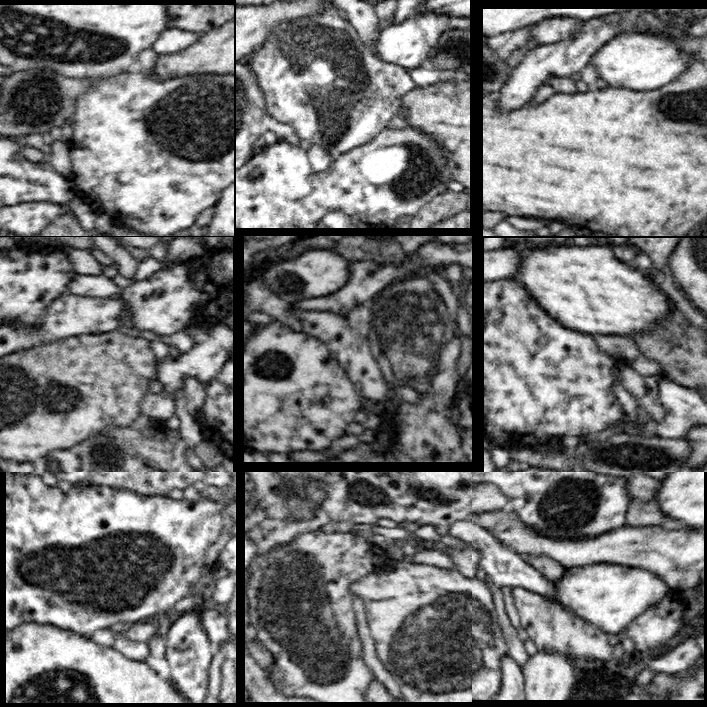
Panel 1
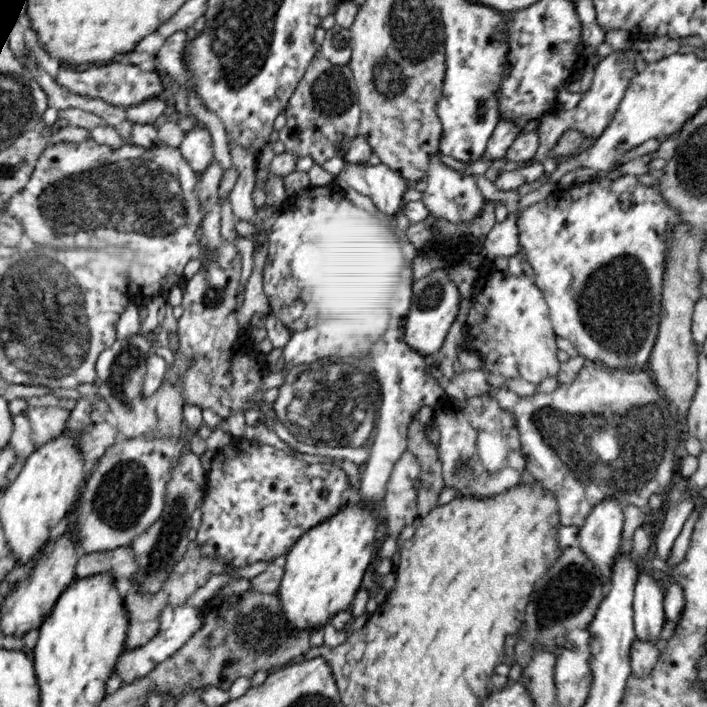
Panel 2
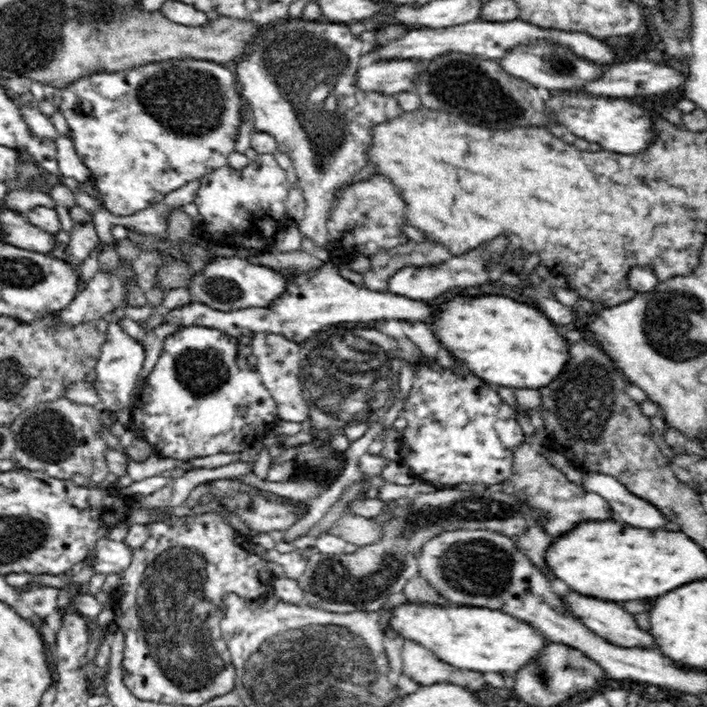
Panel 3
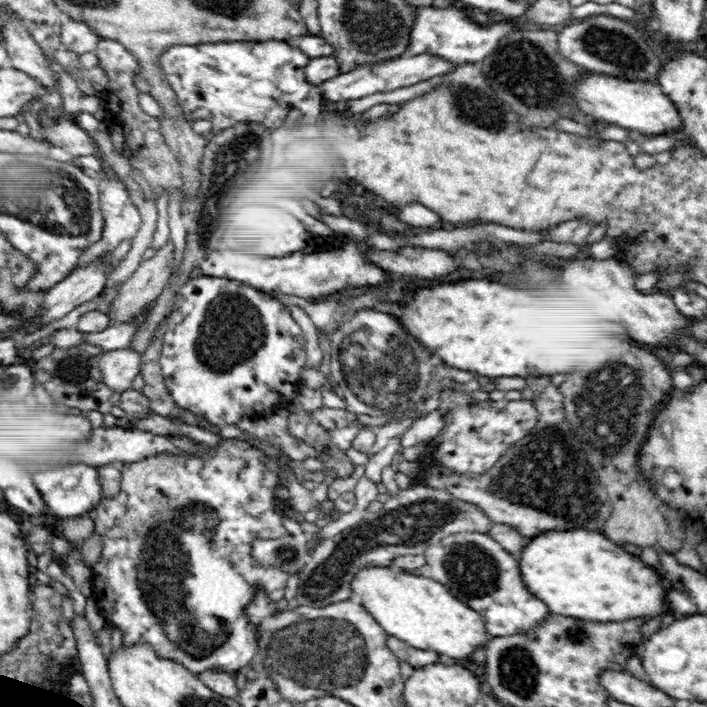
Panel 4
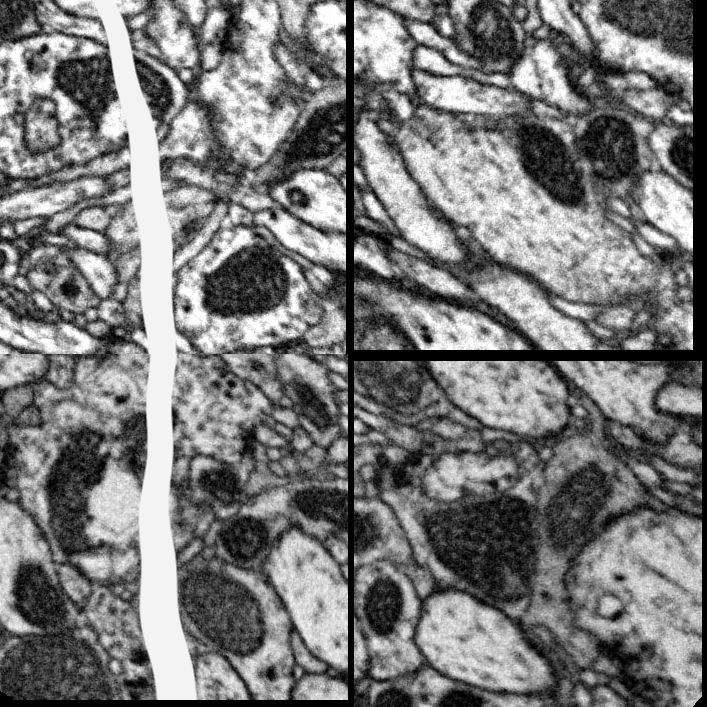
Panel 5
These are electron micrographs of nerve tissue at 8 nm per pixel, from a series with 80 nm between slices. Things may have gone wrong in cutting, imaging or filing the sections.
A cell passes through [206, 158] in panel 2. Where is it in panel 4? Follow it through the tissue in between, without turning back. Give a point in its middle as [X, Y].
[67, 493]

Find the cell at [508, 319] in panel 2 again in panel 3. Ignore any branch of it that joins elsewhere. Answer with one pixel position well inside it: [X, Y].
[242, 208]

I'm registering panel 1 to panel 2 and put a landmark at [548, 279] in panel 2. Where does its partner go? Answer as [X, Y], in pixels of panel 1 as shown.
[204, 190]

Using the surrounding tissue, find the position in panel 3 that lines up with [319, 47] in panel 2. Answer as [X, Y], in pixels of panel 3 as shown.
[9, 462]

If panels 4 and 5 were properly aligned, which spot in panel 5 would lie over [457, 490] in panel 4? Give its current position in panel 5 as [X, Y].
[409, 520]

